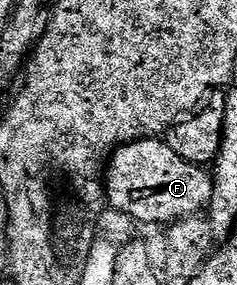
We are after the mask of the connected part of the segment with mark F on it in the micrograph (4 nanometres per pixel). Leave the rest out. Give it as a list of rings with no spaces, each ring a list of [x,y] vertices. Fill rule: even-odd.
[[[145,138],[116,147],[105,168],[103,186],[108,205],[139,224],[175,224],[190,219],[208,205],[213,194],[210,173],[185,161],[161,138]]]

